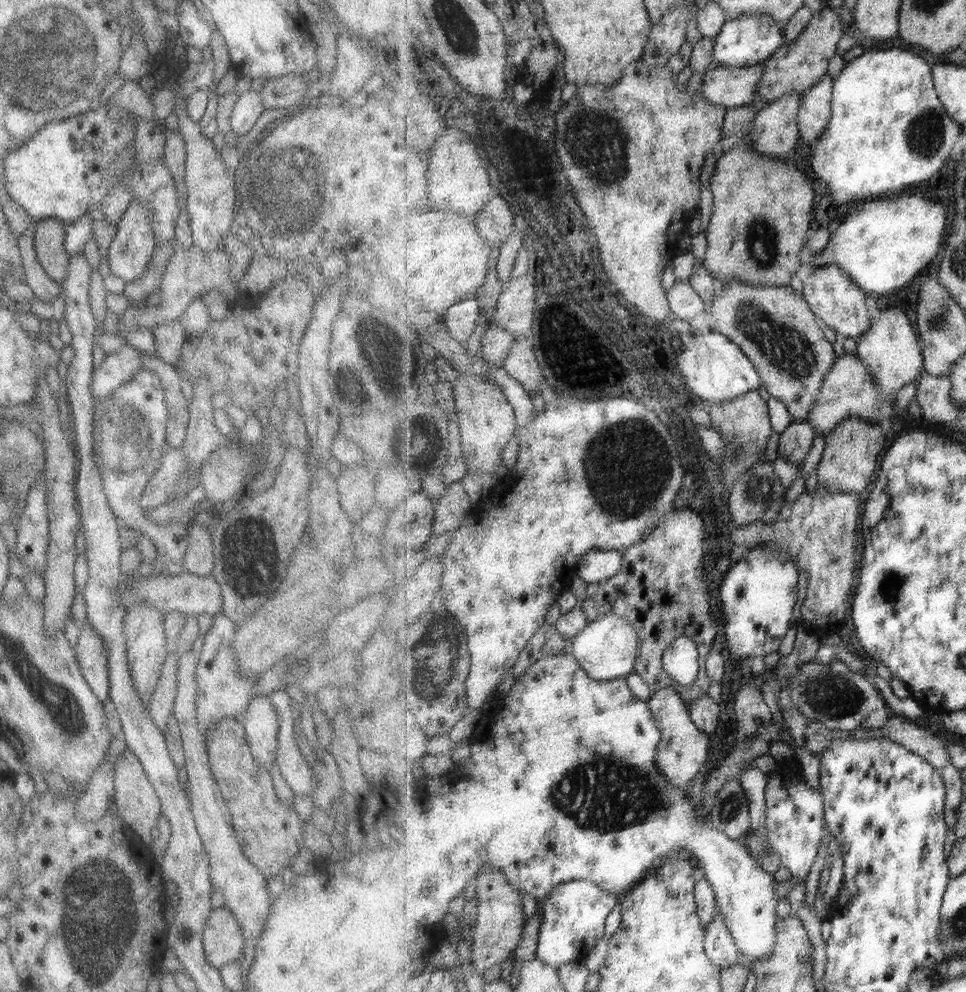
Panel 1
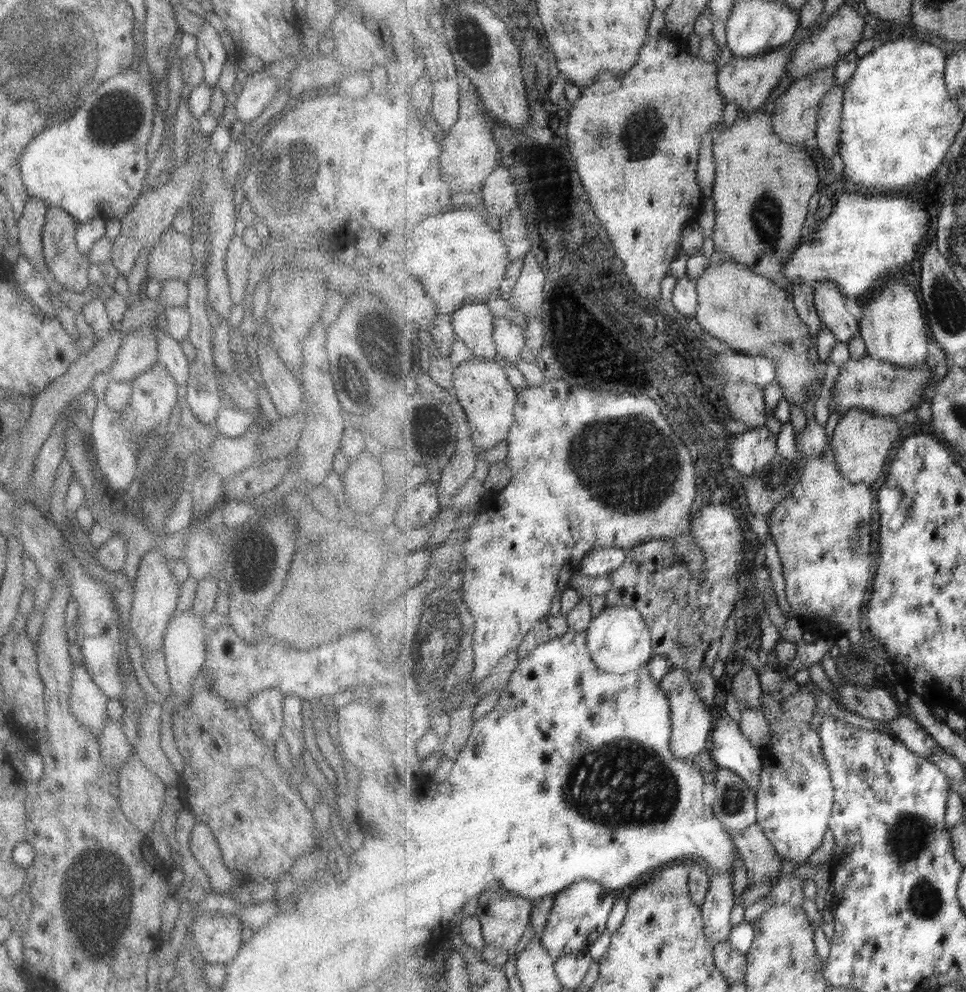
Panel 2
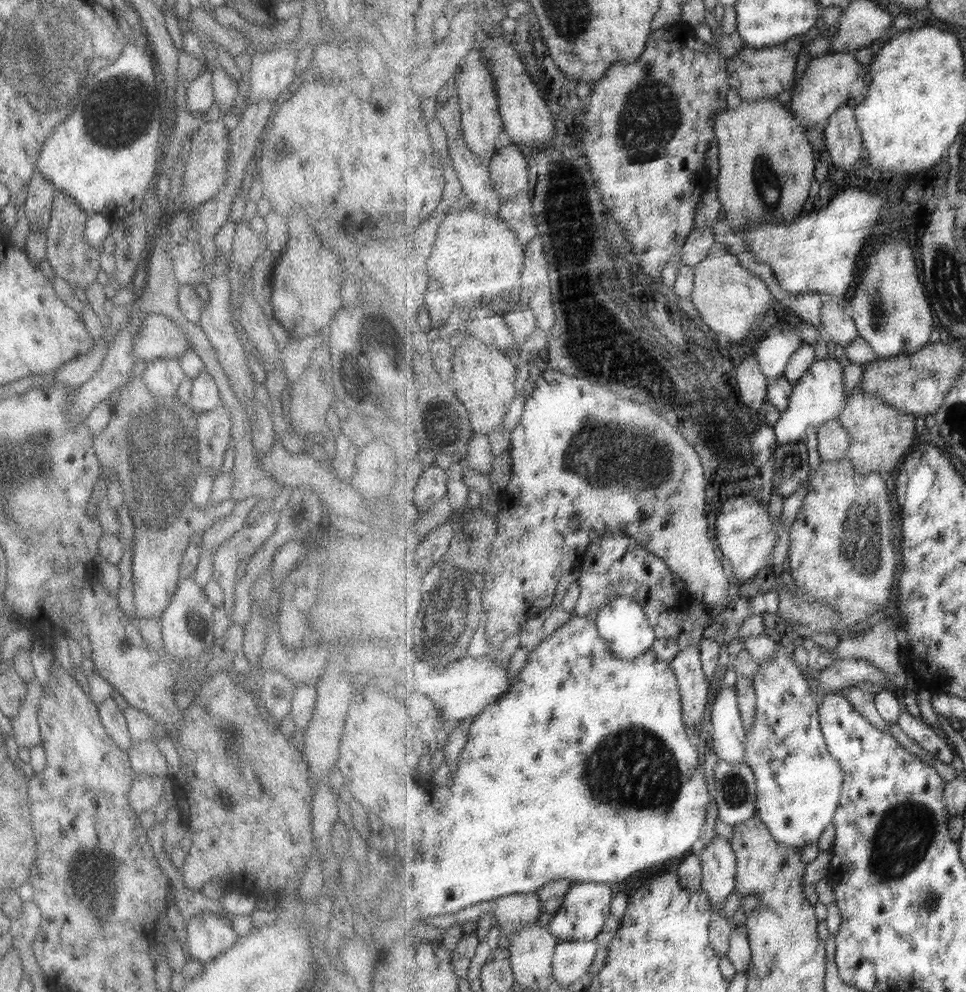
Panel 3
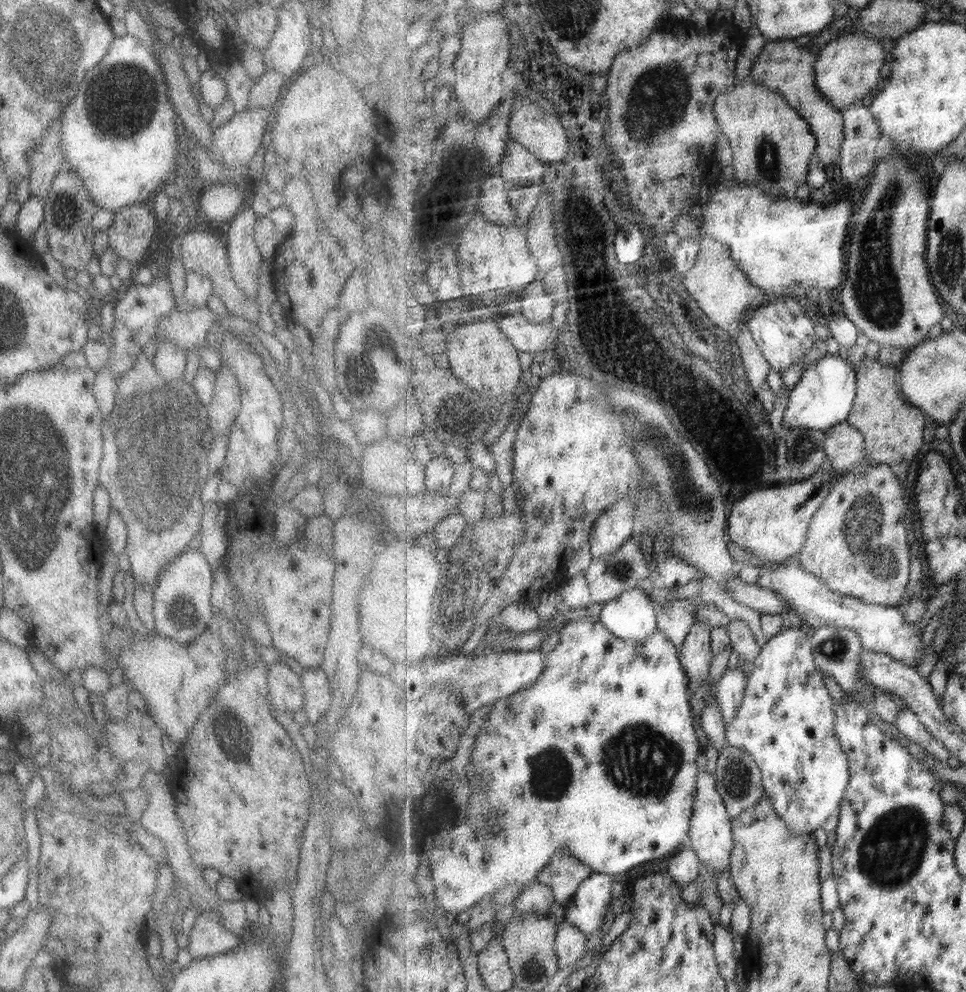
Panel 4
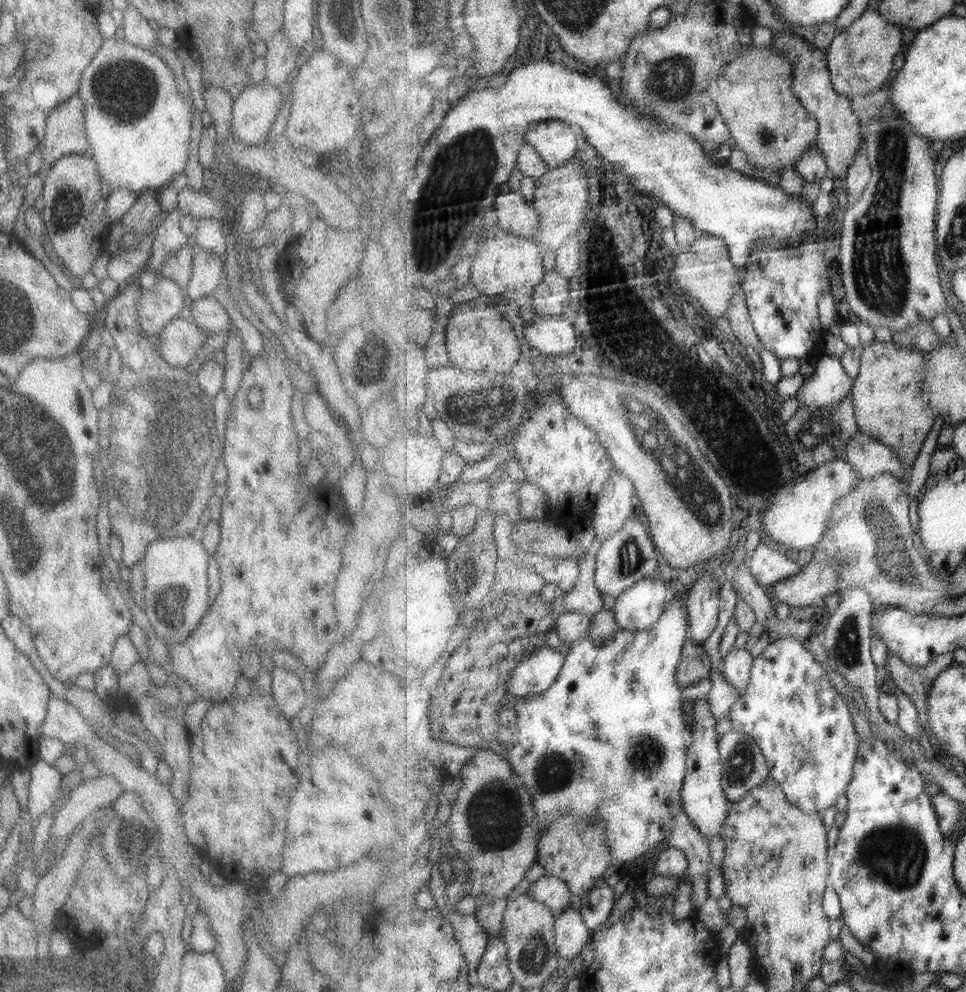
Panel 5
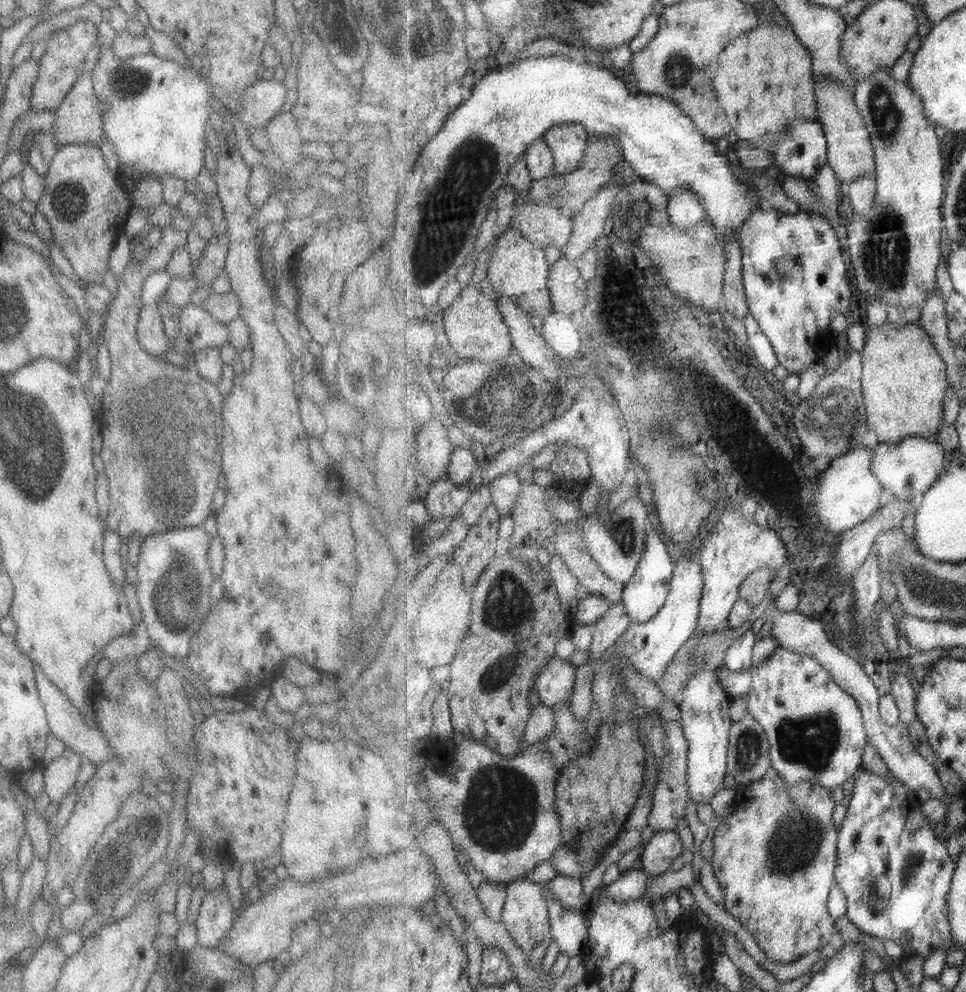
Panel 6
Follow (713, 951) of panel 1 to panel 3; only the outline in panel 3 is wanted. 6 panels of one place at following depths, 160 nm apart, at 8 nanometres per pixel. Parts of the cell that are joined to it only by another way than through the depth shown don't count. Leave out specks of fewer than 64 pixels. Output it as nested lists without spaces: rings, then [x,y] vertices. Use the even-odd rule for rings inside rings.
[[[715,833],[706,847],[696,853],[700,856],[703,879],[702,890],[710,898],[710,907],[723,913],[728,898],[737,890],[738,858],[731,842]]]

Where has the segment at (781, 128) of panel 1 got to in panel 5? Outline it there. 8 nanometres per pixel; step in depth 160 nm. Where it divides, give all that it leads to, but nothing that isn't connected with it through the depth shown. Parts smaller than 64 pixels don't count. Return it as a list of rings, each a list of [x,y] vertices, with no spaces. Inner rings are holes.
[[[866,9],[847,28],[836,33],[827,50],[835,90],[847,98],[867,96],[889,85],[895,58],[903,48],[902,26],[890,22],[881,10]]]

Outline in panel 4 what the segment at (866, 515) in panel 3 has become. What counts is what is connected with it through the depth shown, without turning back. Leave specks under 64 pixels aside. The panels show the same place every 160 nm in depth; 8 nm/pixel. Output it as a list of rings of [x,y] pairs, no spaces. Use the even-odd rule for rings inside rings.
[[[865,460],[849,472],[839,473],[832,482],[832,491],[814,514],[807,531],[807,542],[799,552],[799,564],[823,579],[836,593],[859,598],[869,604],[896,606],[905,596],[909,584],[909,530],[907,530],[907,498],[903,484],[889,465],[873,465]]]

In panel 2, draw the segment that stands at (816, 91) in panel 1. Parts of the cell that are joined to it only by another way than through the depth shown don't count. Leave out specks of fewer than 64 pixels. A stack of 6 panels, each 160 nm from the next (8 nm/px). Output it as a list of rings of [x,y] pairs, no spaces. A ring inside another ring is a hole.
[[[835,85],[826,94],[818,112],[819,126],[815,136],[817,147],[829,158],[838,155],[840,147],[844,89],[845,87]]]

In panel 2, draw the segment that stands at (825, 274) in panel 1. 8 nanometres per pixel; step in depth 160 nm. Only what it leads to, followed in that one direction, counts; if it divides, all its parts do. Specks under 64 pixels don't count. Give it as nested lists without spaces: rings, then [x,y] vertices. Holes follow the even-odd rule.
[[[833,281],[818,282],[814,288],[814,304],[823,323],[837,340],[849,343],[860,334],[859,320],[845,306],[846,294]]]

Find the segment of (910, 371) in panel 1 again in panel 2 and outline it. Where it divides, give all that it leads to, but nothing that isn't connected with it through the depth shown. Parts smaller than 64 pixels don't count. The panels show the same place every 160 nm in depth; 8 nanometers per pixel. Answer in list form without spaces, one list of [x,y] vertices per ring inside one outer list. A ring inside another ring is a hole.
[[[889,278],[880,293],[873,297],[869,304],[864,304],[863,318],[859,320],[860,334],[867,346],[868,356],[891,362],[901,368],[922,366],[929,356],[929,333],[926,314],[921,312],[919,298],[915,290],[900,278]]]

